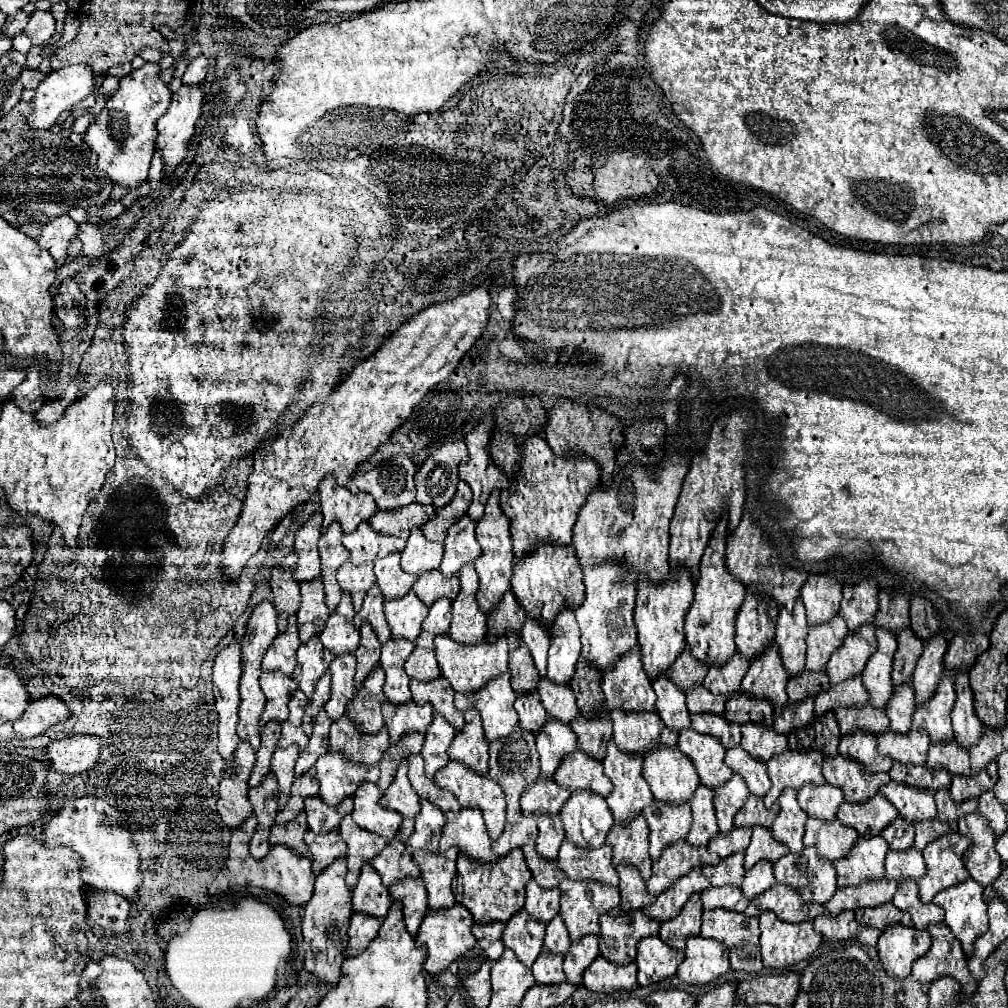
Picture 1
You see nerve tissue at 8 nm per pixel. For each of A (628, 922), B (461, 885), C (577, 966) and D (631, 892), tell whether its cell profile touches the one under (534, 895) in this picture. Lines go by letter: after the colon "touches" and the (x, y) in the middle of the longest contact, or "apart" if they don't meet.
A: apart
B: touches (525, 893)
C: apart
D: apart

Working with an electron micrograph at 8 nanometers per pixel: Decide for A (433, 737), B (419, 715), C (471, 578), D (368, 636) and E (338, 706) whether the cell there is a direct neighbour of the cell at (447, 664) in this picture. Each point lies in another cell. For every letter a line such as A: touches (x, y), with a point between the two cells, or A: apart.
A: apart
B: apart
C: touches (463, 643)
D: apart
E: apart

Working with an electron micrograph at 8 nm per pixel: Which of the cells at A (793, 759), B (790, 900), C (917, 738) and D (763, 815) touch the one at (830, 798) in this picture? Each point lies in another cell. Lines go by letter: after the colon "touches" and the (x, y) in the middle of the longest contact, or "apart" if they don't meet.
A: touches (810, 784)
B: apart
C: apart
D: apart

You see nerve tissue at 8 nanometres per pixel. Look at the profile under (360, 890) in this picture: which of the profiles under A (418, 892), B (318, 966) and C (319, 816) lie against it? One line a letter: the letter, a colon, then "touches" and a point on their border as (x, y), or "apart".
A: touches (389, 895)
B: touches (351, 902)
C: apart

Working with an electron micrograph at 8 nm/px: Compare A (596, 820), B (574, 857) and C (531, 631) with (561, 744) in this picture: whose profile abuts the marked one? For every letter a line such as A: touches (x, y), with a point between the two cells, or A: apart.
A: apart
B: apart
C: apart

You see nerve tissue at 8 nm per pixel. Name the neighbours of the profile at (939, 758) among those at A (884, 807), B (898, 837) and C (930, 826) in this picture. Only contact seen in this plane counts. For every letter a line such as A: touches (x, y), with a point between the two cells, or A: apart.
A: apart
B: apart
C: apart

